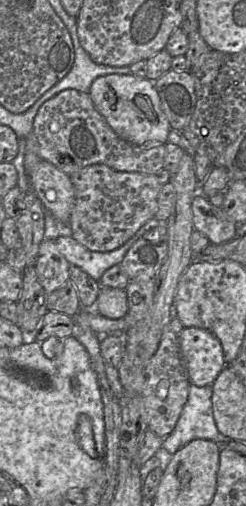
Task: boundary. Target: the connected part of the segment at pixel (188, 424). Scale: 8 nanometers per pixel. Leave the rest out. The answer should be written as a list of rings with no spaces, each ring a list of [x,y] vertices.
[[[190,384],[188,399],[173,431],[163,438],[162,447],[142,466],[142,479],[151,470],[157,468],[163,459],[170,459],[173,454],[192,440],[210,440],[221,446],[229,441],[217,429],[211,397],[212,385],[197,387]]]

